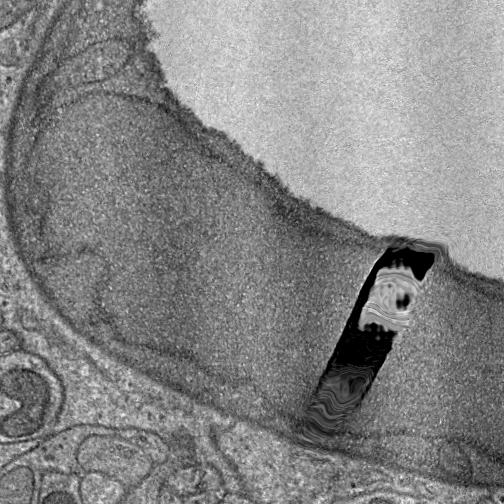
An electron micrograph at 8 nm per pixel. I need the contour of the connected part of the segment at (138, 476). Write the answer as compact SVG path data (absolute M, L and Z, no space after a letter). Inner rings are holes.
M90 436L79 446L77 452L78 463L84 472L101 472L119 482L127 489L139 484L154 467L148 455L136 444L118 436Z

